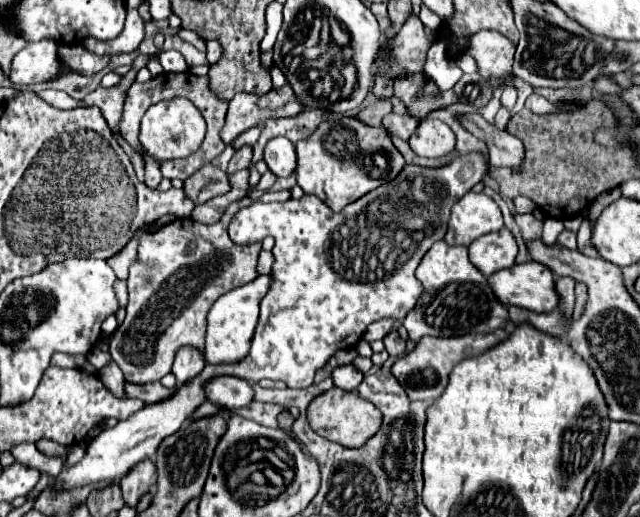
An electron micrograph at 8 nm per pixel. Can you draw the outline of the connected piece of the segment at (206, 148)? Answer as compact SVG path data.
M190 71L186 73L162 73L158 77L152 77L148 83L134 83L126 95L124 101L124 109L122 109L122 119L118 123L120 135L128 141L128 145L132 147L132 139L138 139L138 129L140 129L140 119L144 117L146 109L162 99L172 99L176 95L188 97L190 101L196 103L196 107L200 109L200 113L204 115L206 123L208 123L208 133L206 139L202 141L200 149L184 159L176 159L176 161L164 161L160 165L162 173L196 173L204 163L210 163L214 157L218 157L222 153L222 145L224 141L220 139L220 129L224 127L224 119L226 119L226 111L228 111L228 101L220 99L212 89L210 89L210 79L208 77L198 77Z

